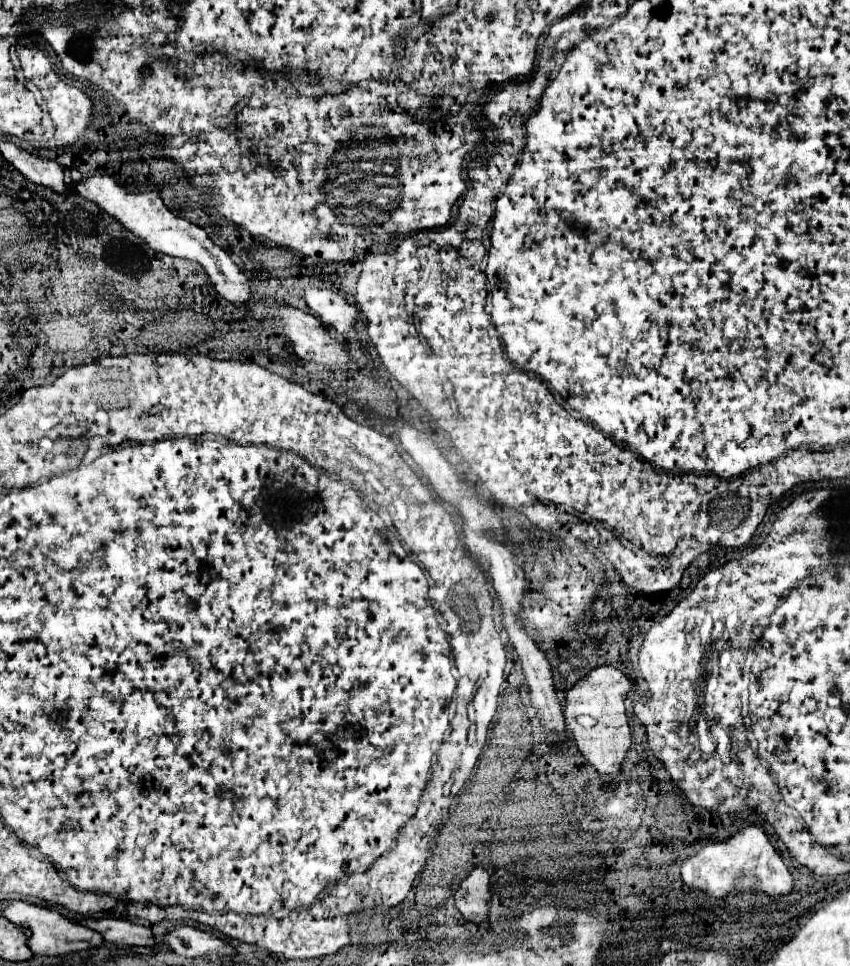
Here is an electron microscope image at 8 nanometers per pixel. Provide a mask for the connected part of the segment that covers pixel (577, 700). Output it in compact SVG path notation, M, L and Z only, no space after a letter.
M600 666L590 670L584 678L580 678L566 694L566 730L574 738L580 752L600 774L618 774L620 766L630 750L632 732L626 718L624 700L632 690L632 680L622 674L618 668Z

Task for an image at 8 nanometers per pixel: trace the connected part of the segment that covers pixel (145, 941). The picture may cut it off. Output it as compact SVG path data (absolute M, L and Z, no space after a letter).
M102 918L102 920L82 920L84 926L100 932L106 940L114 944L128 944L128 946L156 946L154 934L150 928L142 924L132 924L120 918Z

